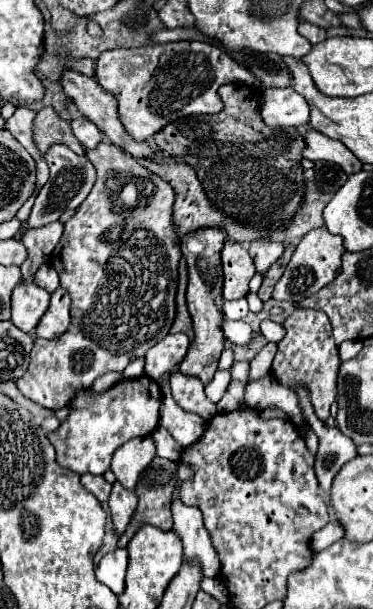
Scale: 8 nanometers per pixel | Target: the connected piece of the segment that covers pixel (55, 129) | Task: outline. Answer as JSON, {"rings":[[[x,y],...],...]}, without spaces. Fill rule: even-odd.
{"rings":[[[45,107],[37,113],[35,119],[35,131],[33,131],[35,143],[43,155],[48,151],[51,145],[56,143],[63,143],[67,147],[71,147],[75,153],[85,155],[81,143],[77,141],[77,137],[71,131],[69,121],[63,121],[53,107]]]}

